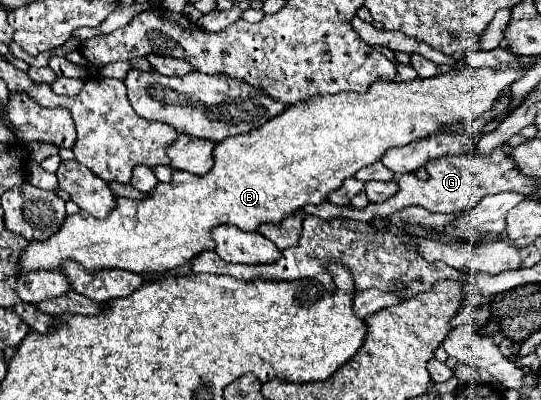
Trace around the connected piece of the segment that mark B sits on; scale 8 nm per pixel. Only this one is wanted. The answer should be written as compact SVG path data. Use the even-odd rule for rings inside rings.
M524 65L522 67L504 67L502 71L492 71L492 69L472 69L472 71L450 71L444 75L436 75L436 77L428 77L428 79L414 79L414 81L390 81L390 83L374 83L366 93L354 93L354 91L344 91L344 93L336 93L336 95L320 95L296 105L290 105L282 115L270 119L266 125L262 125L258 131L252 131L252 135L238 135L238 137L230 137L218 143L218 147L214 149L214 167L204 173L204 175L194 175L190 171L182 171L176 169L172 173L172 181L170 183L158 183L144 199L126 199L126 197L118 197L116 199L116 207L108 213L108 217L104 219L94 219L92 215L88 215L86 211L78 211L76 215L68 215L62 223L62 227L58 229L58 233L54 233L52 237L48 237L46 241L30 241L28 247L22 251L20 259L18 259L18 275L26 273L26 271L62 271L62 265L66 261L76 261L80 263L86 271L90 273L98 273L104 269L124 269L124 271L132 271L132 273L164 273L170 271L174 267L180 267L188 261L192 261L198 253L206 251L206 249L214 249L214 239L210 237L212 229L218 225L236 225L242 231L256 231L260 223L278 223L282 221L286 215L292 215L296 209L302 209L308 203L318 205L320 201L326 201L326 197L330 193L334 193L344 179L354 177L362 167L380 161L382 155L392 149L392 147L404 147L416 139L424 139L426 135L432 135L440 125L452 123L452 121L460 121L460 119L476 119L482 113L486 113L492 105L494 99L498 99L498 95L502 95L502 91L506 91L506 87L510 87L510 83L514 83L516 79L520 79L520 75L524 75Z

